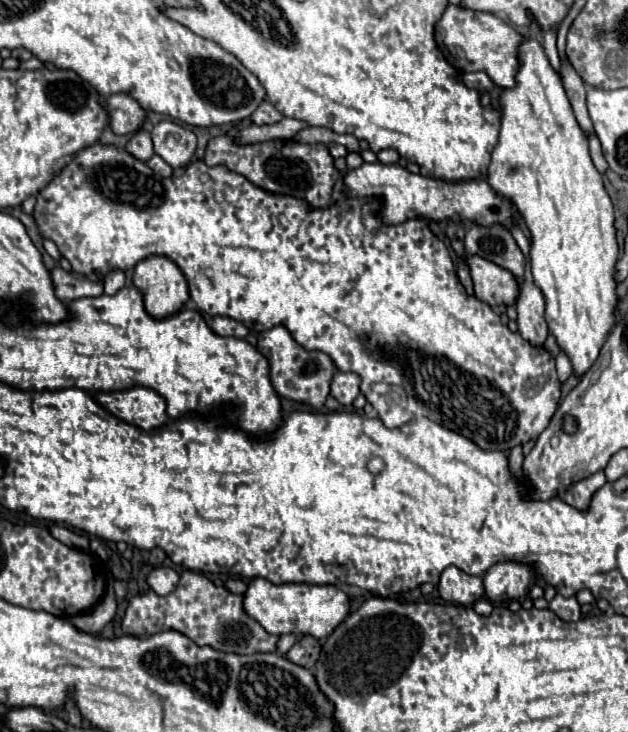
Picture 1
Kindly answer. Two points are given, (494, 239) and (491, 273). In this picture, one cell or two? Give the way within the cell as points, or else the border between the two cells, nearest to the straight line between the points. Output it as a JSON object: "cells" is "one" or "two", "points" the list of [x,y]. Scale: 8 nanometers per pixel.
{"cells":"two","points":[[466,255],[476,254],[482,256],[484,259],[490,260],[492,263],[498,264],[501,268],[511,272],[518,281]]}

